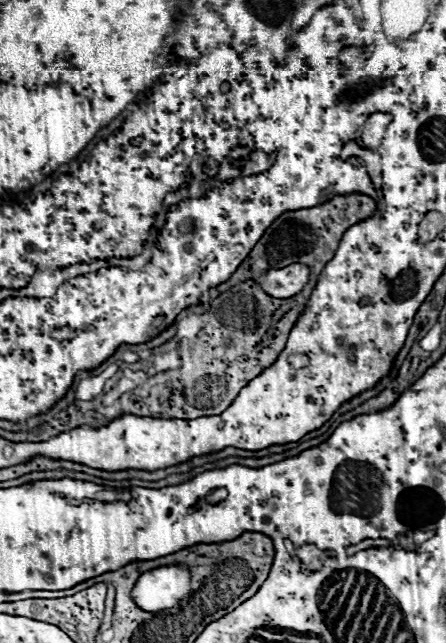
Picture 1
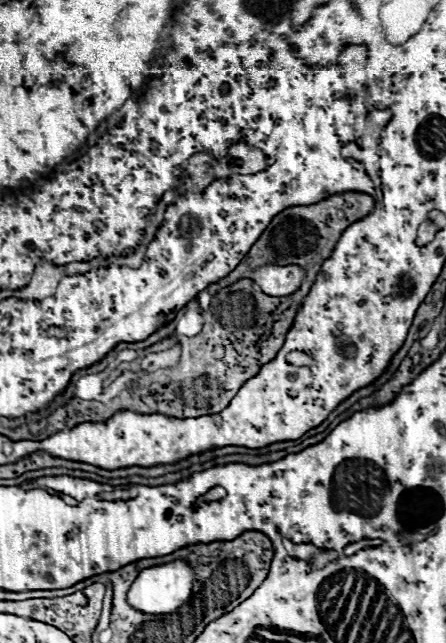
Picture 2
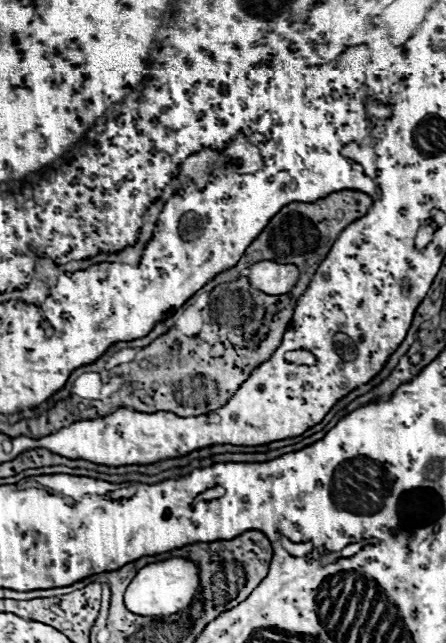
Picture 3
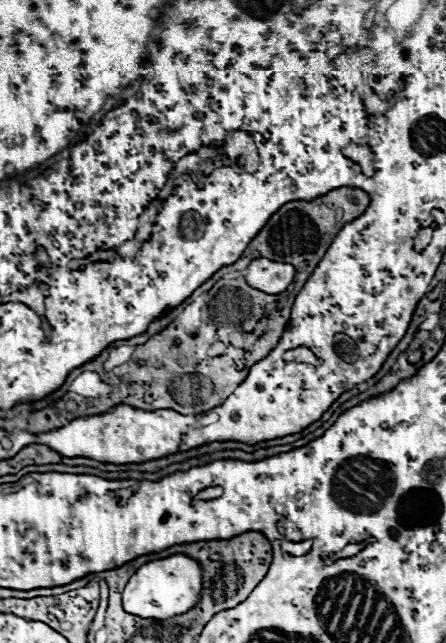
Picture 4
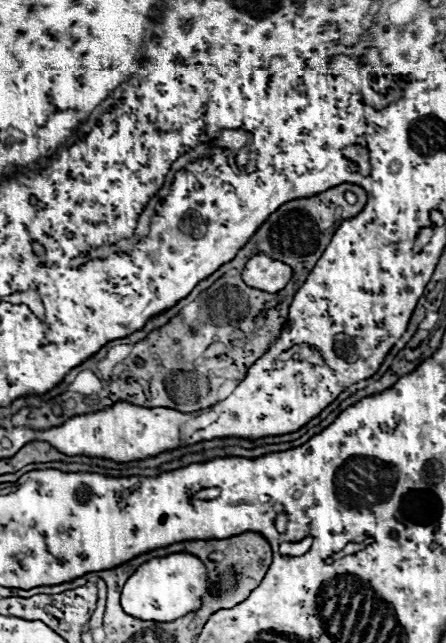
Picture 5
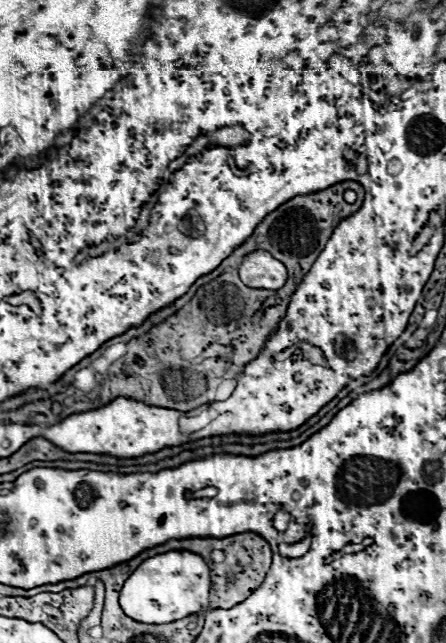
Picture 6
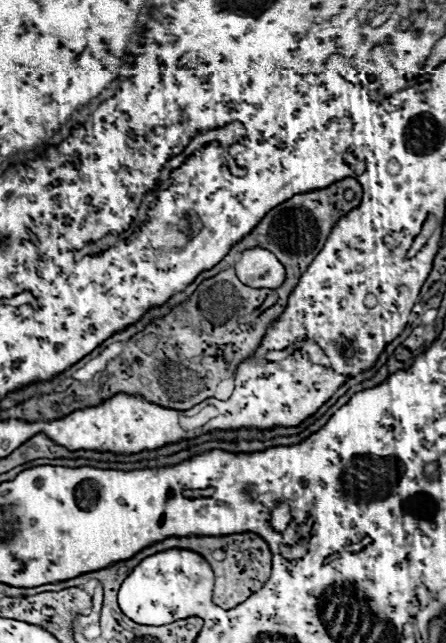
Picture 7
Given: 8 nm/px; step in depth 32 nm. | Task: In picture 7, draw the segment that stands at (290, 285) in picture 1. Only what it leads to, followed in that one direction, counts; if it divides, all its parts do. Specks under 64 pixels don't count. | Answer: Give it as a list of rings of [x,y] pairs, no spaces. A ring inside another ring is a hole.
[[[264,248],[246,250],[236,264],[236,276],[250,288],[278,288],[284,278],[284,266],[274,258],[272,252]]]

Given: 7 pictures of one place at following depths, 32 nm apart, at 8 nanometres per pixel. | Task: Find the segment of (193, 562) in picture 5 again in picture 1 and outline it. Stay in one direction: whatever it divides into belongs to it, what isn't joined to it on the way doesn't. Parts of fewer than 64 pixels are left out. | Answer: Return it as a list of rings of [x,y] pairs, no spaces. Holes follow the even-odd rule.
[[[162,566],[144,572],[134,590],[134,602],[146,612],[158,612],[178,604],[190,586],[190,572],[182,566]]]

